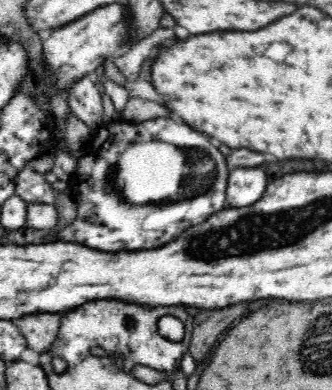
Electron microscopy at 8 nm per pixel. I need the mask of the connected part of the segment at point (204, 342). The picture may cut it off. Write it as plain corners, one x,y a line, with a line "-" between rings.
234,305
218,310
201,309
201,314
194,316
194,329
188,342
188,354
192,366
204,359
216,345
216,339
222,331
230,327
234,319
242,319
246,305

